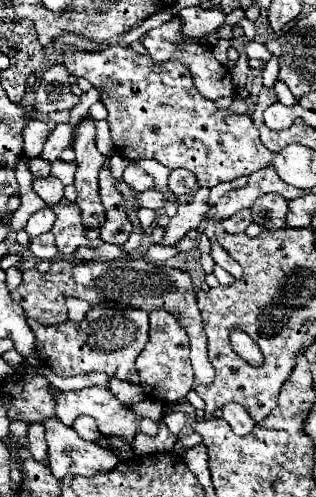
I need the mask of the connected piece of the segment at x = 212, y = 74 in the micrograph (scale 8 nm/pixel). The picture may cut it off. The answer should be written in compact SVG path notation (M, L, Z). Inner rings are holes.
M175 16L165 22L161 28L157 30L149 30L143 38L143 44L147 48L147 52L151 54L151 58L155 62L163 62L163 60L181 60L193 74L193 80L195 80L195 86L197 90L203 94L203 96L212 101L218 98L233 96L237 90L235 90L235 84L231 80L231 76L227 74L225 66L213 56L213 50L205 44L199 44L195 38L189 40L187 36L181 36L181 32L177 32L177 28L181 26L181 22L175 20Z

